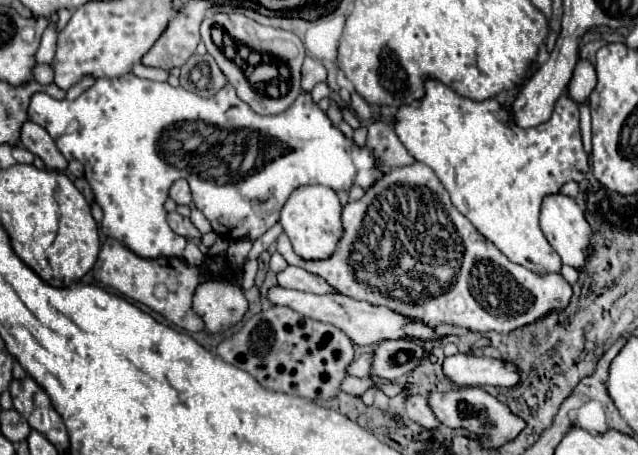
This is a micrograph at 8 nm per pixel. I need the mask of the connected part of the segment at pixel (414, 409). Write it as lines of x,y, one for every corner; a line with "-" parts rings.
411,396
407,400
407,416
417,422
419,426
427,428
427,430
435,430
439,428
439,420
437,416
431,412
429,408
429,400
423,396

